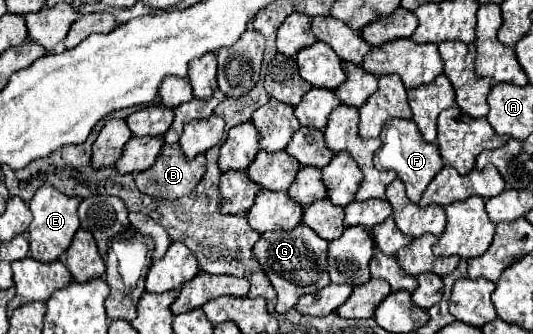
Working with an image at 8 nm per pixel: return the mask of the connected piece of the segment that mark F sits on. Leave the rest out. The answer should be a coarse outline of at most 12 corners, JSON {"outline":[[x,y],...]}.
{"outline":[[388,119],[376,151],[418,203],[444,167],[412,119]]}

